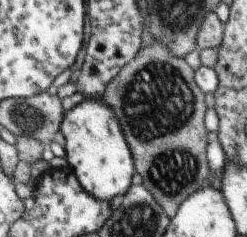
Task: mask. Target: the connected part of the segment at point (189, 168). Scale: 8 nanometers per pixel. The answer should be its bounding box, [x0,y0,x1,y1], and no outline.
[103,41,212,218]

